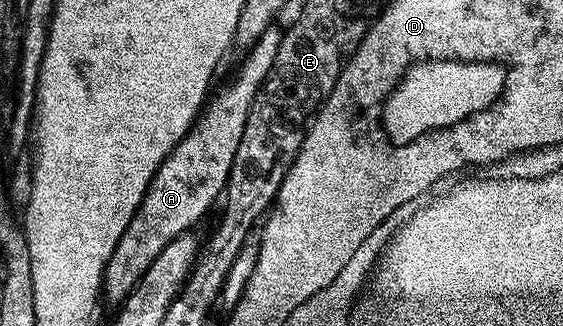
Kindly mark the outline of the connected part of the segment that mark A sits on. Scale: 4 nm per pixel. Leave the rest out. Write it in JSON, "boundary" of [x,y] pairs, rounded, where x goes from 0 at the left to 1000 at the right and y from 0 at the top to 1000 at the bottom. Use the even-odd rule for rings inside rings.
{"boundary":[[[487,77],[464,98],[464,123],[451,129],[446,150],[430,169],[432,193],[417,242],[362,322],[339,396],[279,515],[236,675],[229,675],[222,712],[215,712],[215,736],[208,736],[208,761],[201,761],[201,785],[194,785],[187,810],[179,914],[199,945],[217,939],[218,923],[240,893],[265,810],[279,798],[286,761],[293,761],[300,736],[352,696],[368,641],[380,620],[384,629],[401,586],[414,479],[421,479],[421,442],[428,442],[435,368],[442,368],[442,331],[449,331],[449,307],[464,258],[471,258],[471,233],[478,233],[478,209],[485,209],[485,184],[492,184],[492,147],[503,120],[496,89],[494,77]]]}

